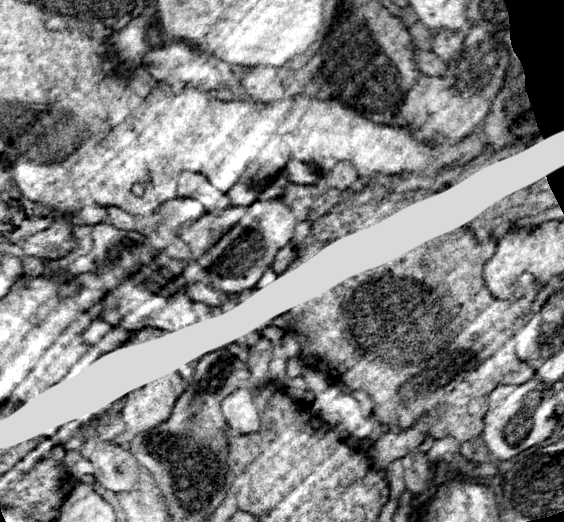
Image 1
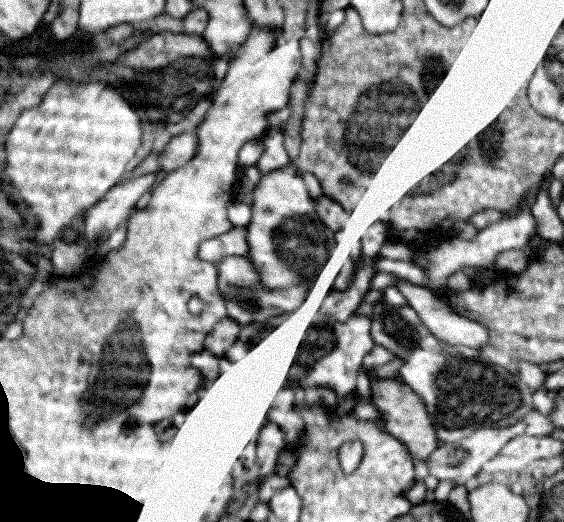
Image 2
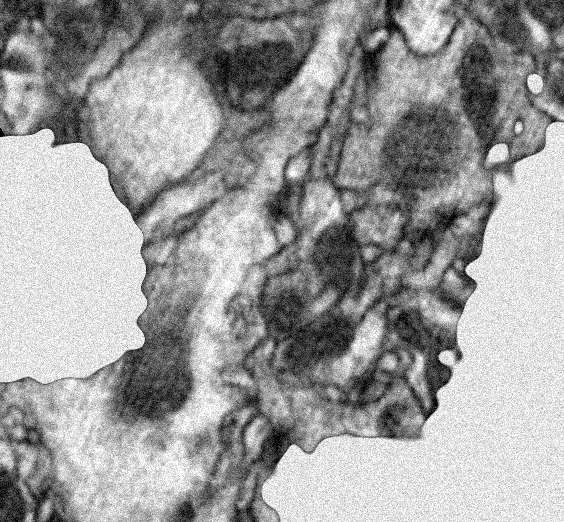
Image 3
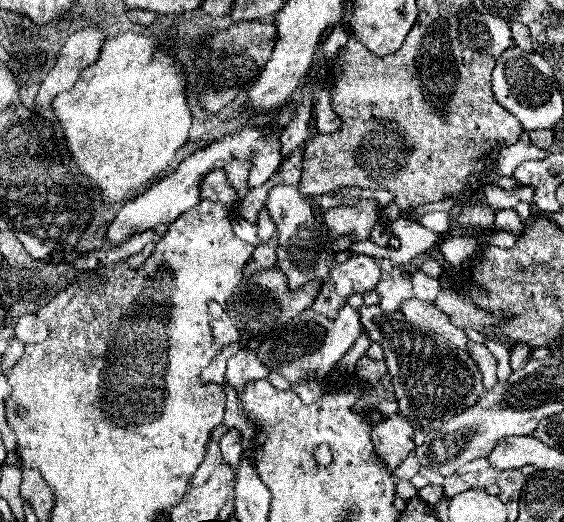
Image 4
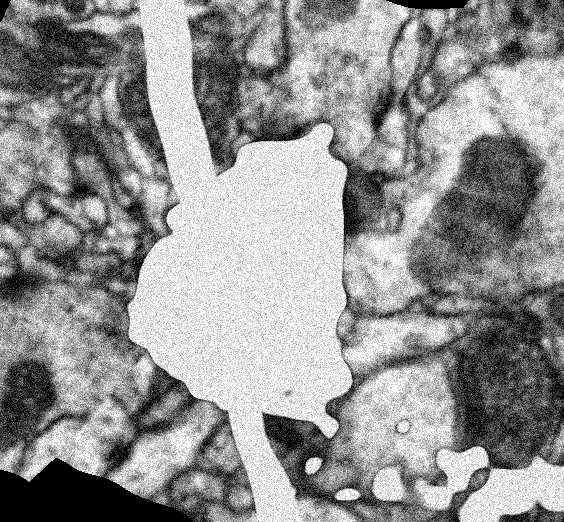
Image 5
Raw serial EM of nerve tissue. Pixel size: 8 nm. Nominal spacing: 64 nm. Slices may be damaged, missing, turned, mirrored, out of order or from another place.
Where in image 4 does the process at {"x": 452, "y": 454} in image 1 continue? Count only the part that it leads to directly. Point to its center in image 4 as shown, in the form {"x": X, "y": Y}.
{"x": 545, "y": 176}

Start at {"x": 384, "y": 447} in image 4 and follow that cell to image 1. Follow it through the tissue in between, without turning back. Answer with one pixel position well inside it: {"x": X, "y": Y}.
{"x": 150, "y": 403}

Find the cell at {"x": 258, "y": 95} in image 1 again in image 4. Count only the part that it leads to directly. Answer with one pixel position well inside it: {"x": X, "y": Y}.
{"x": 215, "y": 187}

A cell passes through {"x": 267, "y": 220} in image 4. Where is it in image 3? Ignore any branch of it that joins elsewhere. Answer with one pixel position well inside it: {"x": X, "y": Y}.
{"x": 292, "y": 210}

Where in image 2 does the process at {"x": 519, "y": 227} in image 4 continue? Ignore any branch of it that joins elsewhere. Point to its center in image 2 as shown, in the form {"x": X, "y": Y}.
{"x": 549, "y": 226}

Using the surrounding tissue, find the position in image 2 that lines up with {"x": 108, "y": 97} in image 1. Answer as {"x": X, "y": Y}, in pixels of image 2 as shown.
{"x": 106, "y": 305}

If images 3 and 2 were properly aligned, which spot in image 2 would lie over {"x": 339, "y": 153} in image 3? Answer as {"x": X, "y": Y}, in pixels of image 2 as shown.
{"x": 300, "y": 136}

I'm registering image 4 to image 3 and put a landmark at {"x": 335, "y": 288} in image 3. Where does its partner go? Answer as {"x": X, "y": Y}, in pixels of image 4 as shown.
{"x": 304, "y": 294}

